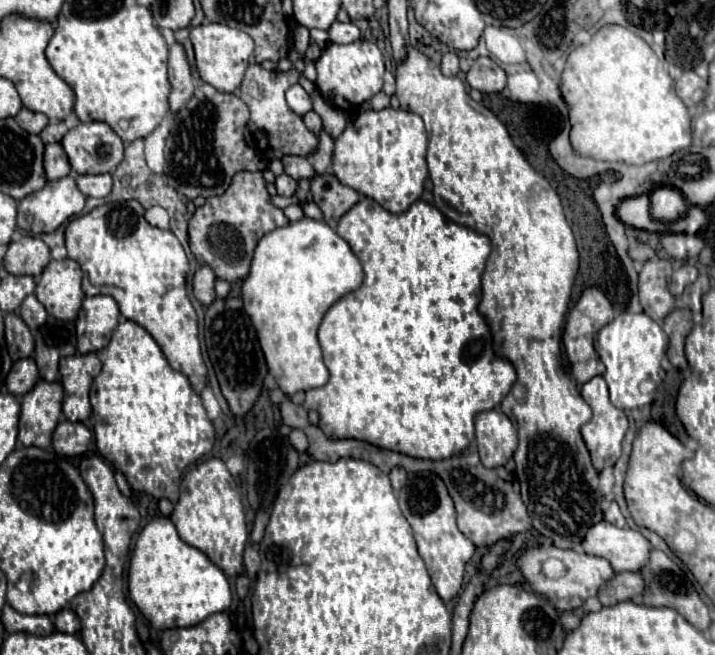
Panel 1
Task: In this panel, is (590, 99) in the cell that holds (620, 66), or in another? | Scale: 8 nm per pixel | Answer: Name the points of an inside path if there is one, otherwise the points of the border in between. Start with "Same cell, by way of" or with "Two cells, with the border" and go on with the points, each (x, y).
Same cell, by way of (607, 84)

